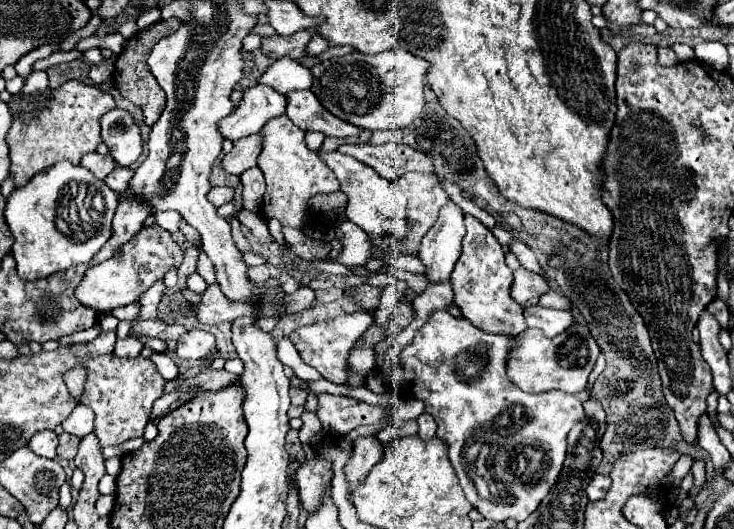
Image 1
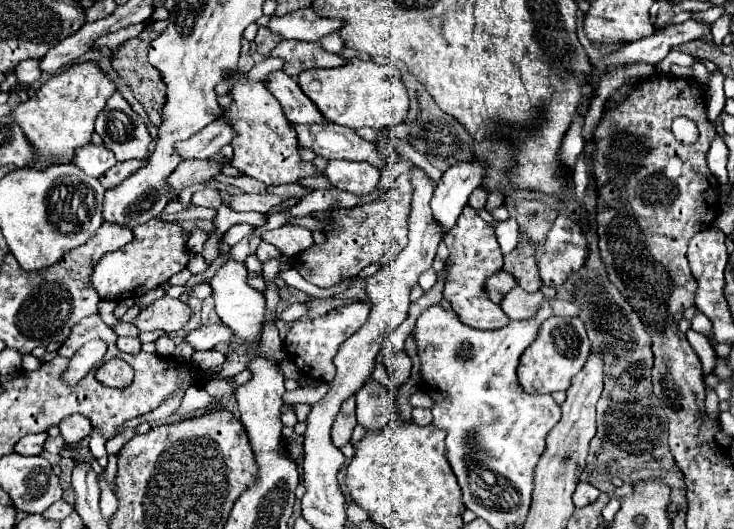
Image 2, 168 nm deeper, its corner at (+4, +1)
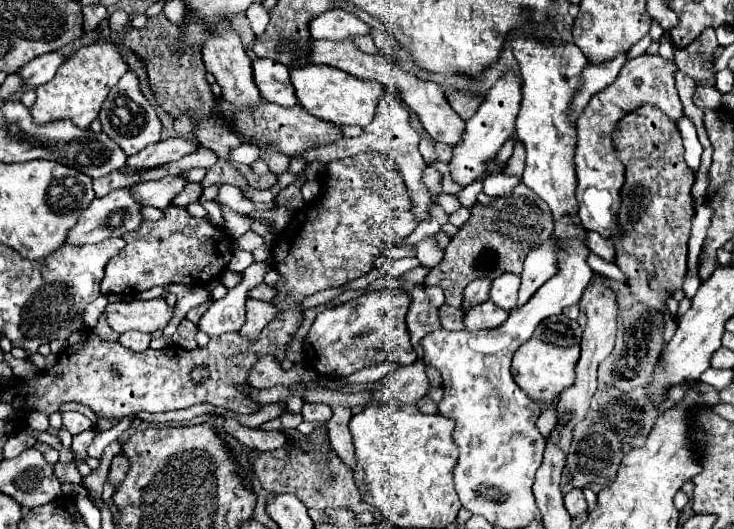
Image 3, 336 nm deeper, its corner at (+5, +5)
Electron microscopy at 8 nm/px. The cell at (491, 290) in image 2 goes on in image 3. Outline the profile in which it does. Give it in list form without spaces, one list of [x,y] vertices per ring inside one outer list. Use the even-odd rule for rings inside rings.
[[[477,278],[473,280],[471,284],[467,284],[465,288],[465,302],[471,302],[471,304],[479,304],[479,302],[485,302],[489,300],[489,286],[491,286],[493,278]]]

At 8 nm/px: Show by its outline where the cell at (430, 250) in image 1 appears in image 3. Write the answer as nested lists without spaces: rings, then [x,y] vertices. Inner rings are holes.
[[[509,72],[491,88],[487,100],[479,106],[475,116],[467,120],[467,128],[465,128],[461,142],[453,146],[453,158],[449,162],[449,172],[457,186],[465,188],[487,172],[487,164],[495,158],[499,148],[507,142],[507,138],[515,130],[515,118],[517,118],[519,104],[521,104],[521,82],[515,74]]]

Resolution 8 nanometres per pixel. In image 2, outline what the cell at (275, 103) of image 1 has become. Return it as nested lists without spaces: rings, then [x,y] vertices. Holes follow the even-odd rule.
[[[220,118],[210,122],[210,126],[204,126],[198,134],[194,134],[194,138],[176,142],[174,150],[182,160],[184,158],[208,160],[208,158],[214,158],[222,146],[230,144],[230,138],[234,138],[234,130],[230,130],[226,118]]]

